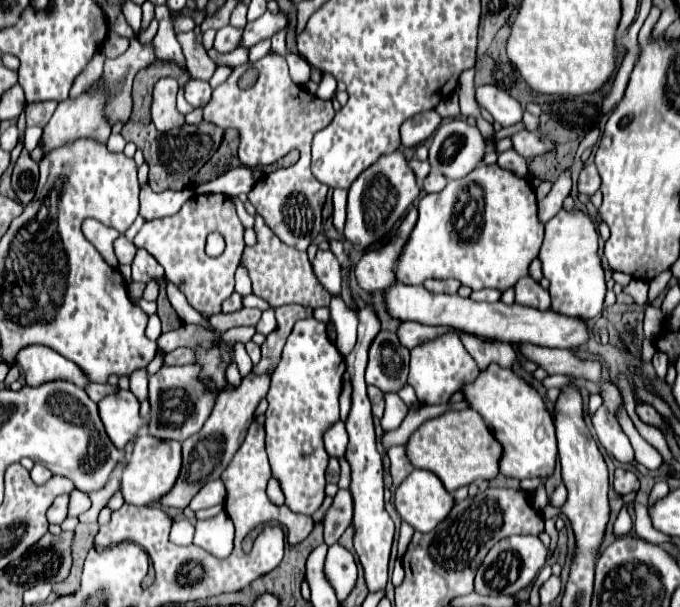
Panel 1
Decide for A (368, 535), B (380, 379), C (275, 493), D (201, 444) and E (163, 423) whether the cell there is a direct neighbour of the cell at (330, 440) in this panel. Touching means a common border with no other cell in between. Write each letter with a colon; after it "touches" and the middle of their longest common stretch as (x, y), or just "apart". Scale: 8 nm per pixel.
A: touches (347, 438)
B: apart
C: apart
D: apart
E: apart

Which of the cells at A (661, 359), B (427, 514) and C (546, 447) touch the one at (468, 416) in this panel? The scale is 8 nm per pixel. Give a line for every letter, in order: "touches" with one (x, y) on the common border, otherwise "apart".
A: apart
B: touches (436, 476)
C: touches (493, 435)

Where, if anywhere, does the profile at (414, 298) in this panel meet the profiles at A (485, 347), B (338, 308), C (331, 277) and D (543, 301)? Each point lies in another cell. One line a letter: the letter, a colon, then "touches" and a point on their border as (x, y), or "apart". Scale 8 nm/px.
A: touches (487, 339)
B: apart
C: apart
D: touches (531, 306)

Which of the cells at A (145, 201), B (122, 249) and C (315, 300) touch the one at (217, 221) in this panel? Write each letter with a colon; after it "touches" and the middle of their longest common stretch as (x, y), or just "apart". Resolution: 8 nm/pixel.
A: touches (171, 214)
B: touches (134, 244)
C: touches (241, 255)

